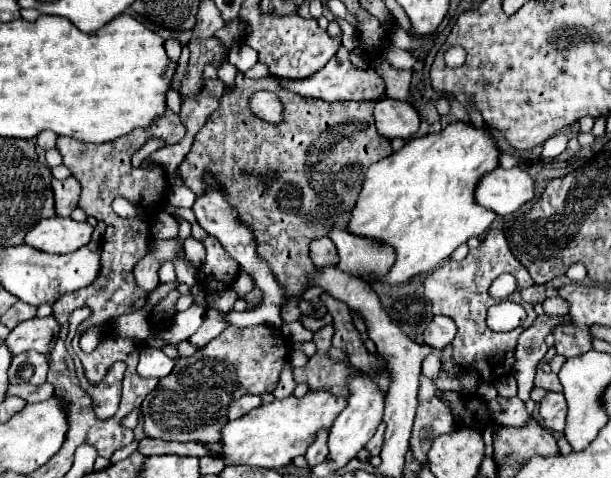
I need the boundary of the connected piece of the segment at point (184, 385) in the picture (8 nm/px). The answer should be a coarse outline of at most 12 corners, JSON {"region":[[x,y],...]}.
{"region":[[228,326],[142,402],[144,434],[220,442],[228,406],[276,390],[290,340]]}

